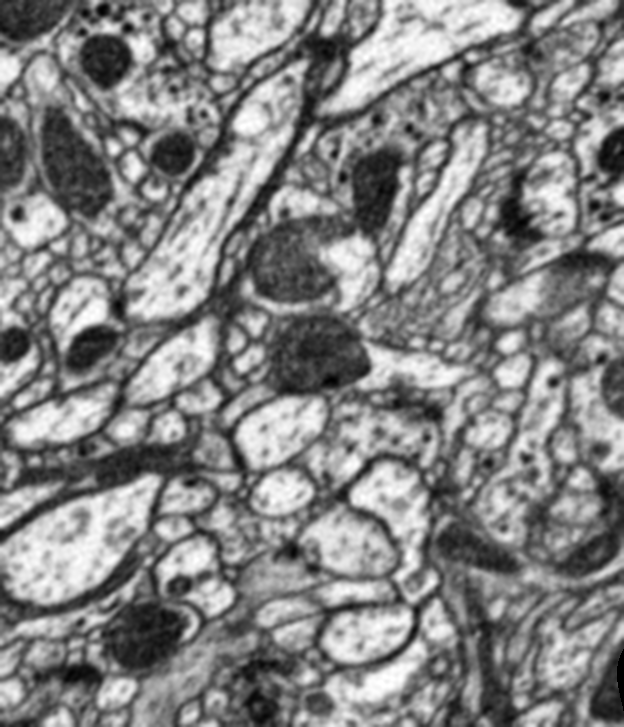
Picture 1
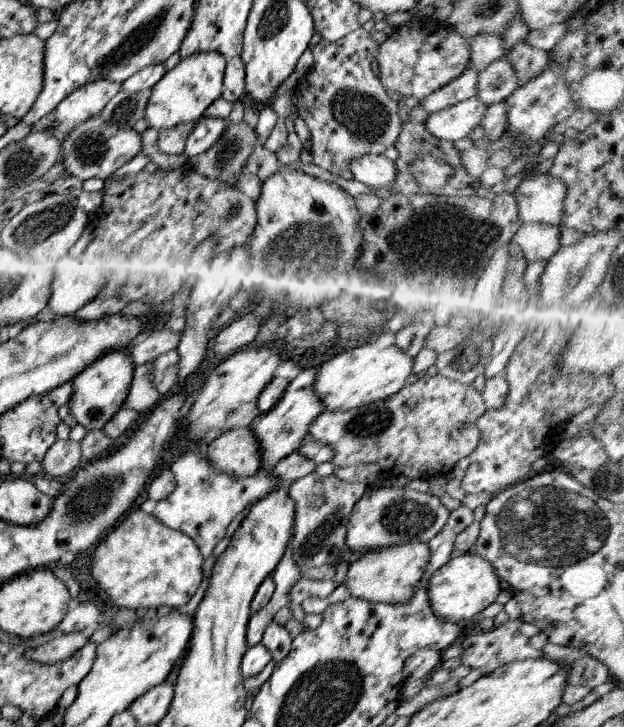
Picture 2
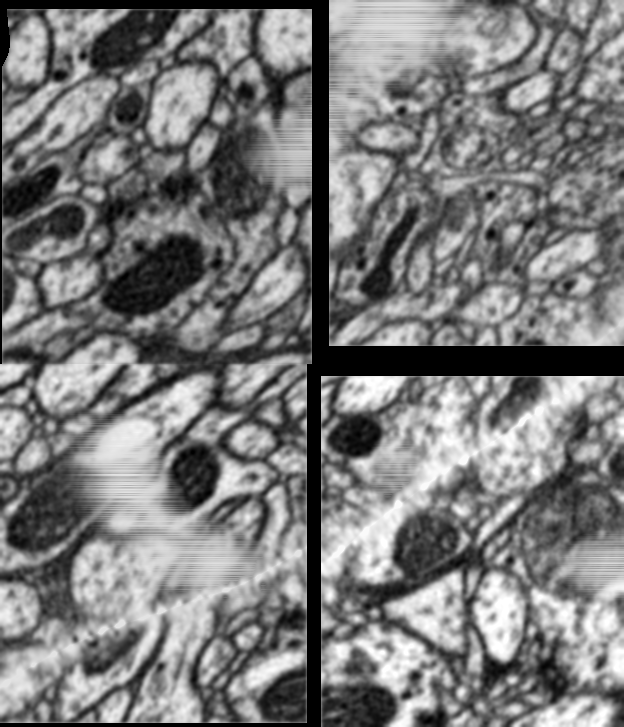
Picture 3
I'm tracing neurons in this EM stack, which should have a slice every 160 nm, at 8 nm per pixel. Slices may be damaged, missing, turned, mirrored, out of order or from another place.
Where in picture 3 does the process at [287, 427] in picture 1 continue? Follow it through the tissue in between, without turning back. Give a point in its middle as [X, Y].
[372, 387]

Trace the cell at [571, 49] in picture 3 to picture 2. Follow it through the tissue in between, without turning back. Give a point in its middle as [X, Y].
[496, 84]

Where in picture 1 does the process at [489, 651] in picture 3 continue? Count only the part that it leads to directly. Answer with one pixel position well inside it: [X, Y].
[356, 637]

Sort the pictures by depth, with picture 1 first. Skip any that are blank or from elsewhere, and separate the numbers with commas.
1, 2, 3

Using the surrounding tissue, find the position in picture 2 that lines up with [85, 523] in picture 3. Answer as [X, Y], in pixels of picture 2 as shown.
[120, 518]

